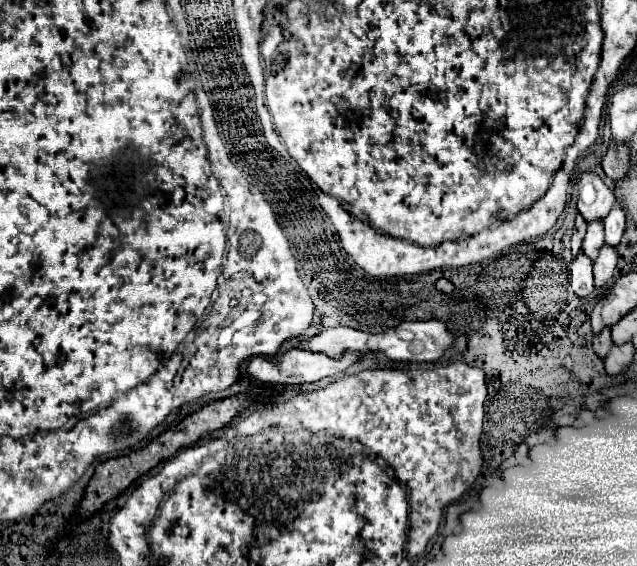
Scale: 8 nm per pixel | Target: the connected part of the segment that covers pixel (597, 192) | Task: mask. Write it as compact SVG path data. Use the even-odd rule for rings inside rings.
M591 170L581 172L577 180L577 210L585 220L605 218L615 196L603 178Z

